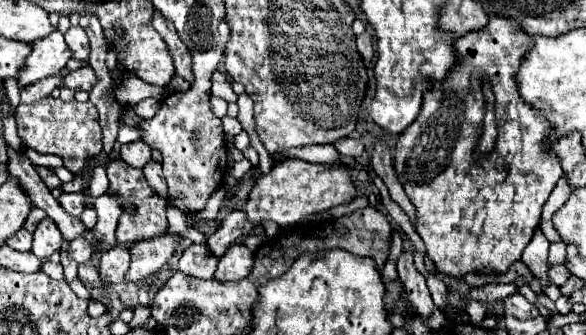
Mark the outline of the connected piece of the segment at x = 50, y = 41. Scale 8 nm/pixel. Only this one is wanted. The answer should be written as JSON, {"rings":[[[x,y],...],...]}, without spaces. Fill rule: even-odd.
{"rings":[[[56,30],[54,34],[50,34],[44,40],[34,42],[32,52],[26,60],[26,66],[18,78],[20,88],[24,88],[36,80],[42,80],[46,76],[58,74],[70,58],[72,58],[72,50],[68,50],[60,30]]]}

